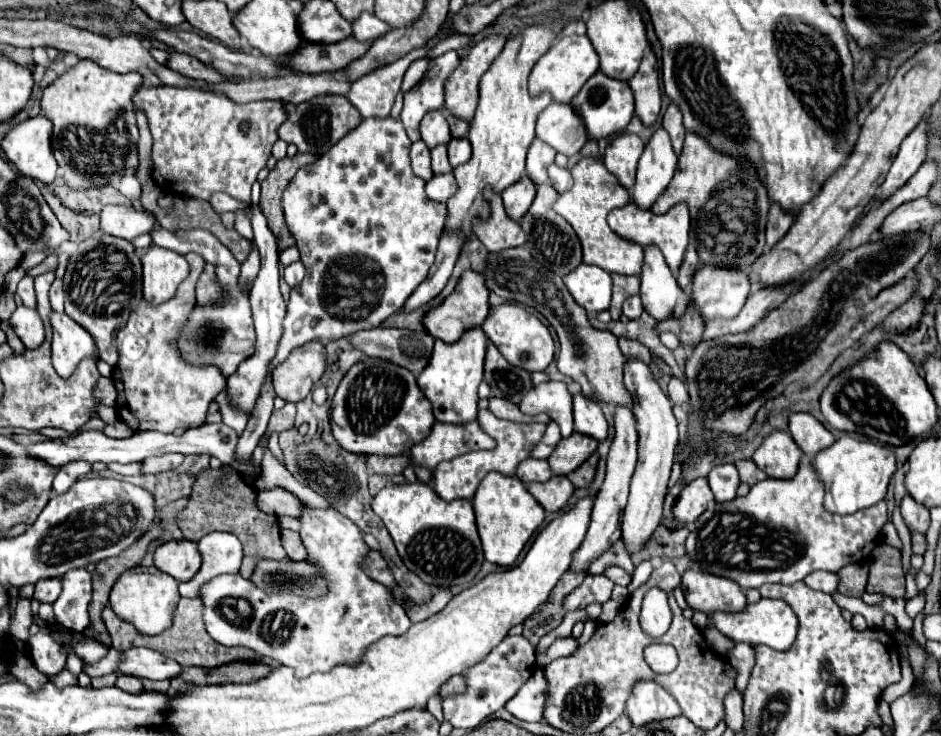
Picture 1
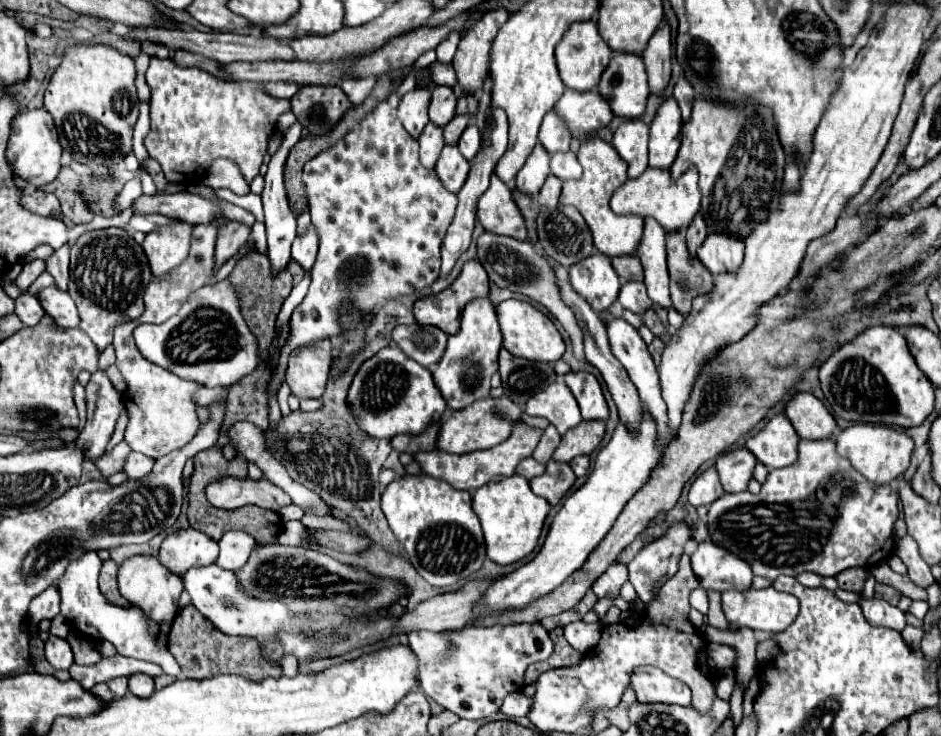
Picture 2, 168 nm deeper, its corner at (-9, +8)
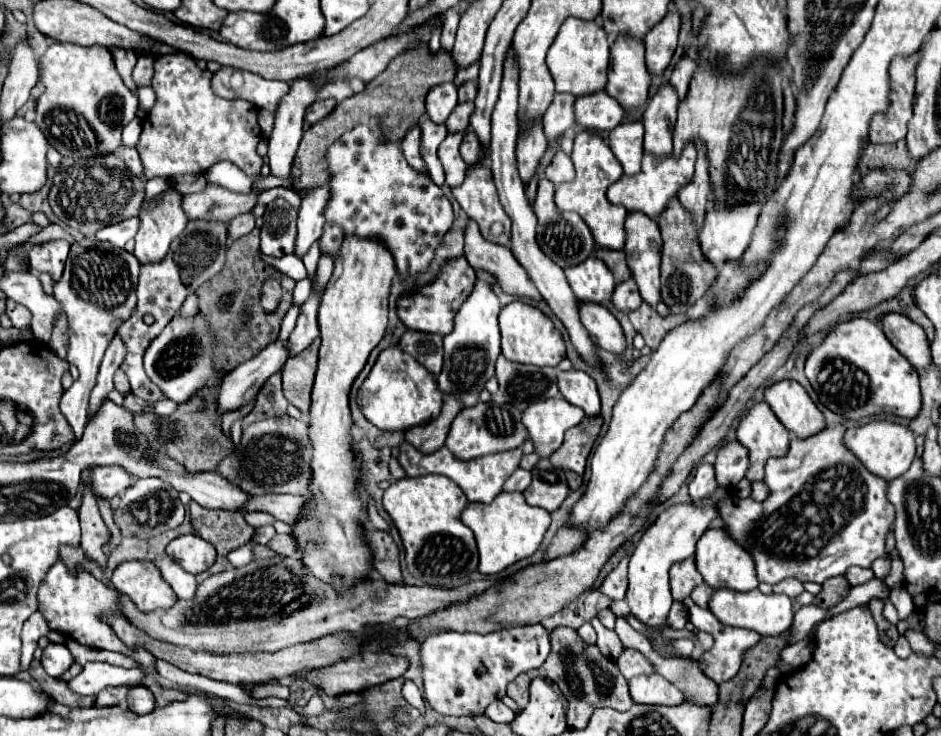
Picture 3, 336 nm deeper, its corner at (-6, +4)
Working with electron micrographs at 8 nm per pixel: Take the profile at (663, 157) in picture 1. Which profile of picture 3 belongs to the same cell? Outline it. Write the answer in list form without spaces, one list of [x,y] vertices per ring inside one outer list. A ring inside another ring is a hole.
[[[666,83],[660,91],[648,101],[644,111],[644,153],[654,157],[670,157],[672,155],[672,125],[678,111],[678,95]]]

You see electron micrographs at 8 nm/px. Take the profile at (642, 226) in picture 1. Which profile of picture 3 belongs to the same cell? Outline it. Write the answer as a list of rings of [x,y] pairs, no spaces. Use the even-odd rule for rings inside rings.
[[[686,145],[686,151],[682,153],[680,159],[654,159],[650,155],[644,157],[642,161],[642,171],[638,175],[622,175],[616,183],[608,187],[608,201],[614,205],[624,205],[628,211],[640,211],[646,213],[648,217],[660,217],[666,207],[670,205],[672,199],[678,197],[680,189],[690,183],[694,177],[694,163],[696,163],[696,147]]]

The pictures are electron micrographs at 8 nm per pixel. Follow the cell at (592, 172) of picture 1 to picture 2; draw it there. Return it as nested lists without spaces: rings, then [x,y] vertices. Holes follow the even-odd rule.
[[[599,137],[583,139],[577,157],[583,167],[583,175],[581,175],[581,179],[563,183],[561,203],[573,205],[581,211],[583,219],[587,221],[587,225],[593,233],[593,243],[599,253],[603,253],[607,257],[633,255],[641,241],[641,235],[643,235],[643,219],[637,219],[637,215],[617,215],[609,207],[609,199],[615,193],[615,189],[627,181],[627,163],[619,157],[619,153],[613,149],[611,143],[607,143]]]

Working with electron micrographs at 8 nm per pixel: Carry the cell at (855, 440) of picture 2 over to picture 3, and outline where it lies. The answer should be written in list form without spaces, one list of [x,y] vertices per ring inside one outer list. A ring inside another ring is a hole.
[[[870,421],[866,425],[846,429],[844,447],[848,447],[872,475],[882,477],[886,481],[900,477],[910,467],[910,463],[916,455],[914,433],[908,427],[902,427],[902,425],[890,423],[890,421]]]

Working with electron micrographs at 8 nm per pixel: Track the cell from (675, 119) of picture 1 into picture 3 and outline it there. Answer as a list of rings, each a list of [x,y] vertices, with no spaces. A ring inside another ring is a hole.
[[[682,57],[678,61],[678,65],[674,67],[674,71],[672,71],[670,85],[676,89],[680,101],[686,99],[686,95],[688,95],[688,89],[690,89],[690,81],[692,81],[694,71],[696,71],[696,61],[692,61],[688,57]]]

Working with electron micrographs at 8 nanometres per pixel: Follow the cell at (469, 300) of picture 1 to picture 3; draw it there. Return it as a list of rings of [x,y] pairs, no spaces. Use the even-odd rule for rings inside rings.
[[[464,257],[454,259],[454,263],[446,263],[442,267],[440,275],[432,285],[426,285],[410,295],[402,295],[398,299],[398,317],[408,329],[416,331],[426,331],[426,333],[438,333],[438,335],[448,335],[454,325],[454,317],[460,309],[460,305],[466,301],[466,297],[472,293],[478,277],[476,271],[470,267],[470,263]]]

